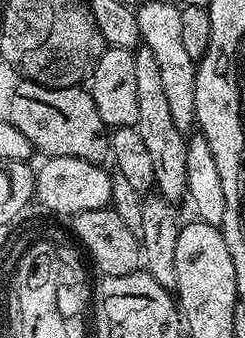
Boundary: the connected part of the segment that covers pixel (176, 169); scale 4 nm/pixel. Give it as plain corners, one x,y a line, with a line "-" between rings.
141,45
135,51
134,72
138,87
138,129
146,149
150,152
150,161
154,164
155,189
159,191
165,202
176,204
179,198
187,195
186,188
186,148
188,147
183,131
174,124
174,116
170,116
170,104
166,101
166,91
162,89
162,75
158,69
158,59
150,48

